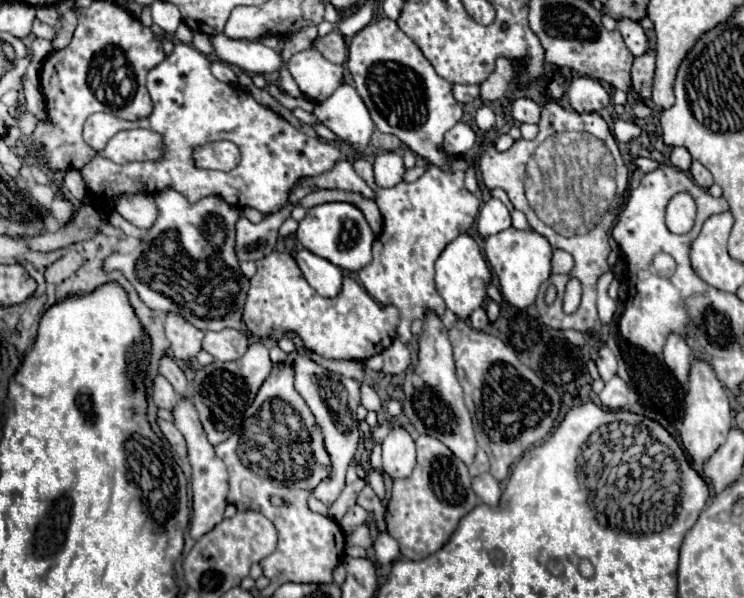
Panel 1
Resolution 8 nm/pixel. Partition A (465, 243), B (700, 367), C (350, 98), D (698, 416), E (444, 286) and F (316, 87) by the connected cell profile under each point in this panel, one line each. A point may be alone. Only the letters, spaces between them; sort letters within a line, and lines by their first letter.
A E
B D
C
F

